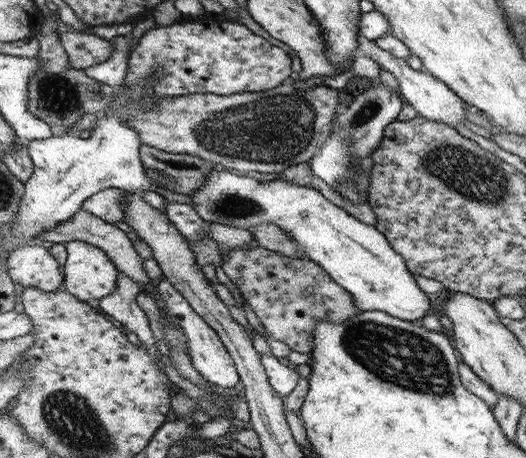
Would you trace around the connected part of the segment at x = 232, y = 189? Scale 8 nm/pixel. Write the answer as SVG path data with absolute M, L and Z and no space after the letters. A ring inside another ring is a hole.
M212 166L202 187L189 195L194 204L193 208L200 218L205 219L209 224L223 223L224 225L233 225L238 230L249 231L253 231L263 223L273 223L282 228L282 231L285 231L292 240L298 241L298 245L304 247L304 253L314 263L323 267L324 271L327 271L327 274L337 284L340 284L340 287L348 290L355 297L355 302L361 311L385 311L388 312L388 315L409 322L426 316L430 309L430 301L428 301L426 293L407 267L406 260L391 246L379 228L358 221L345 209L330 203L328 199L324 198L322 192L316 191L313 187L282 180L258 182L256 178L238 173L232 168Z

